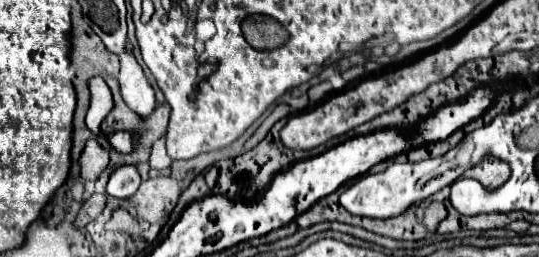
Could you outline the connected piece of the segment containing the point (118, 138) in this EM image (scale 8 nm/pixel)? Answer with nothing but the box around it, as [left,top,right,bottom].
[108,131,135,153]

